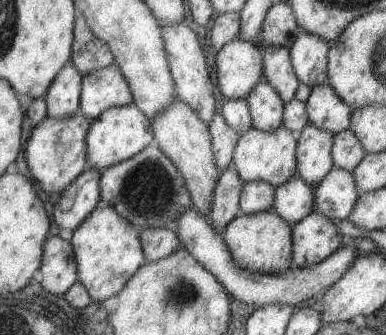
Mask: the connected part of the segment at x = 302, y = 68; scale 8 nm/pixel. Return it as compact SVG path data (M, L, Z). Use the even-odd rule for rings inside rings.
M301 29L289 48L292 70L307 87L327 82L327 42Z

